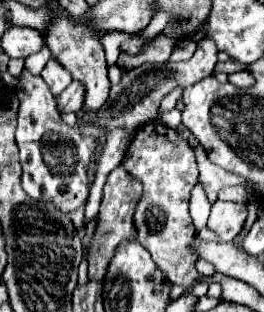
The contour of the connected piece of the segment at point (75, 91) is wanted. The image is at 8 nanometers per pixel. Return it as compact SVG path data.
M73 81L73 83L57 97L57 107L59 107L59 111L65 111L65 113L73 111L73 113L77 113L77 111L83 107L83 93L85 93L83 85L79 85L79 81Z

